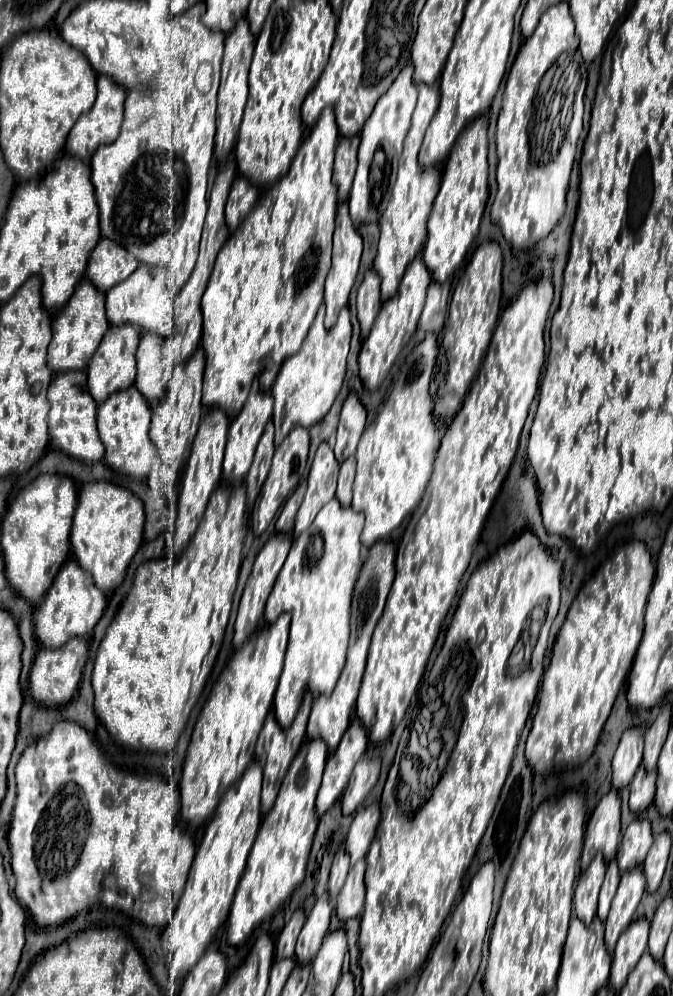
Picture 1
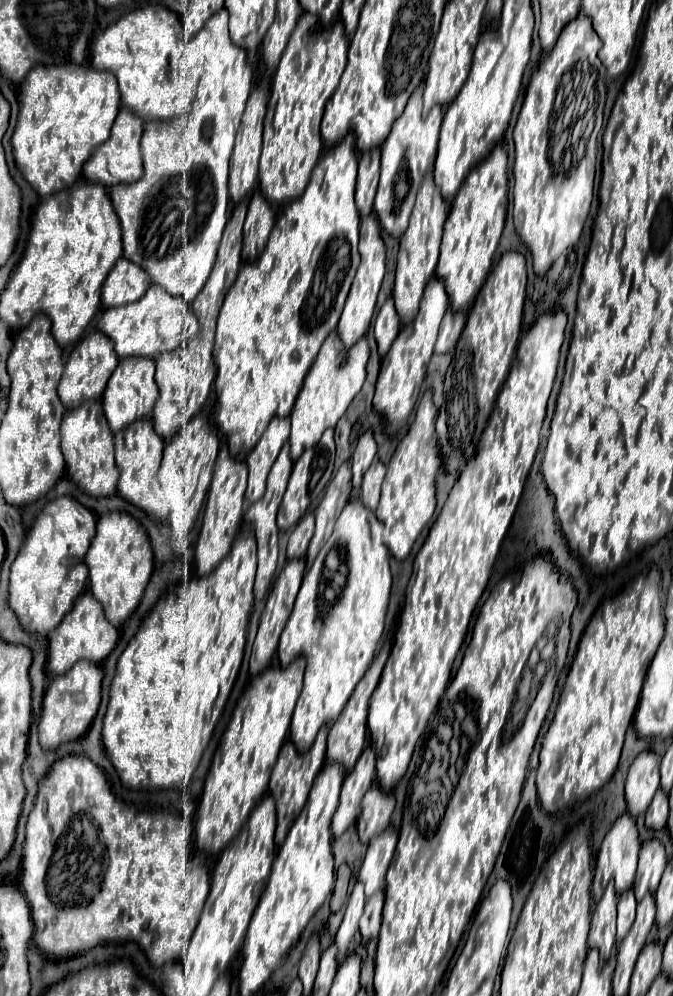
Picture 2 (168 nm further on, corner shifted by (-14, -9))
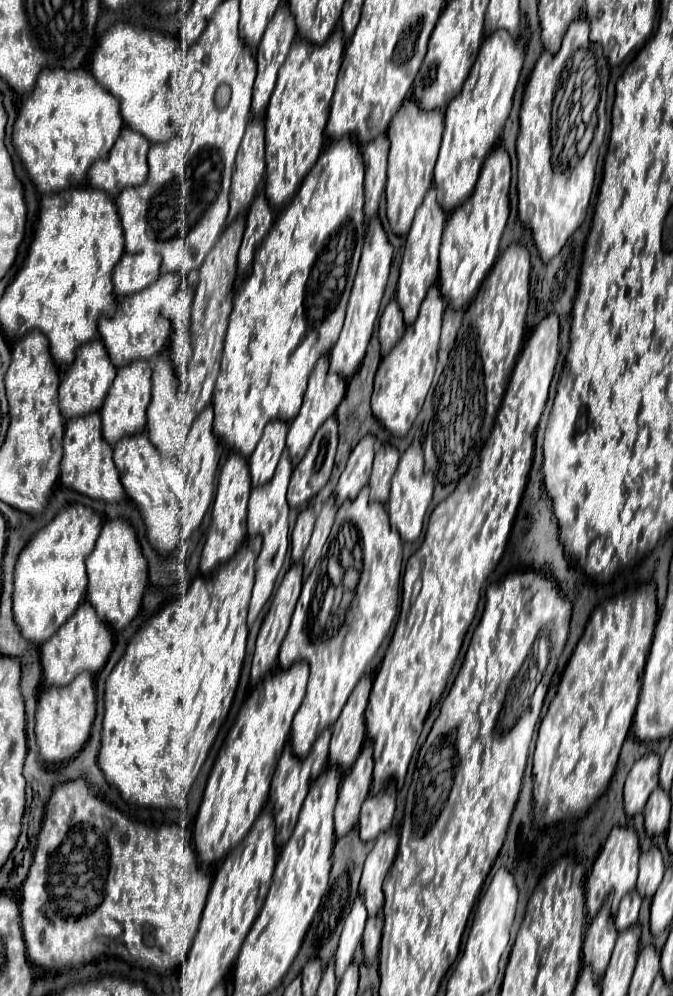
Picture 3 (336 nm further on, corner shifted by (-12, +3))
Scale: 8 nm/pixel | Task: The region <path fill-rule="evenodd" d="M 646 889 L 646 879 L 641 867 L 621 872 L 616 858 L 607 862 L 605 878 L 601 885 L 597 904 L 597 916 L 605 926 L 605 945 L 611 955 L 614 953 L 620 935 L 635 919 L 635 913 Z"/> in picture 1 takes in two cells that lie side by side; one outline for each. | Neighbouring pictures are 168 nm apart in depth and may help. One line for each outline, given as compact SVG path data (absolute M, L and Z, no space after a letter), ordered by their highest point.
M612 858L607 862L605 878L601 885L597 904L597 916L605 922L608 916L609 909L611 908L612 901L616 895L618 884L620 882L620 868L618 867L616 858Z
M641 867L621 872L616 895L612 901L605 926L605 945L614 953L620 935L635 919L635 913L646 889L646 879Z

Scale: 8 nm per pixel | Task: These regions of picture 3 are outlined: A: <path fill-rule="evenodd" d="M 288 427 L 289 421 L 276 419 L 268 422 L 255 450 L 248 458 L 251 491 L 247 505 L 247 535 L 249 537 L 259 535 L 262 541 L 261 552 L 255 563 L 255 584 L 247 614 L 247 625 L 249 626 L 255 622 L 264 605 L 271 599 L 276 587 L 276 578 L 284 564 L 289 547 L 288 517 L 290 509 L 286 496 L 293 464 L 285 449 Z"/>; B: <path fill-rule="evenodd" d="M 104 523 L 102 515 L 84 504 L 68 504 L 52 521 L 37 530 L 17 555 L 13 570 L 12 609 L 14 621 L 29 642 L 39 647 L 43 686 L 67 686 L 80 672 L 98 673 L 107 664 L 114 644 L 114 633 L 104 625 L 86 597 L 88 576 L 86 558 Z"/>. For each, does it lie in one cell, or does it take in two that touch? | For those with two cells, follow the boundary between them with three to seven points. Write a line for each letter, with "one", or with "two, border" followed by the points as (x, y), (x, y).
A: two, border (284, 448), (278, 458), (271, 478), (262, 485), (251, 487)
B: two, border (86, 600), (63, 623), (38, 646)

